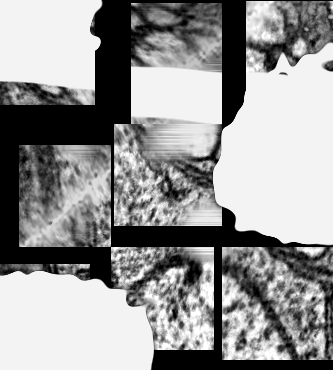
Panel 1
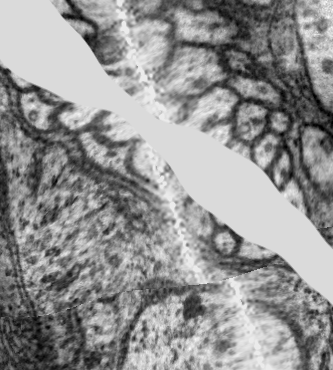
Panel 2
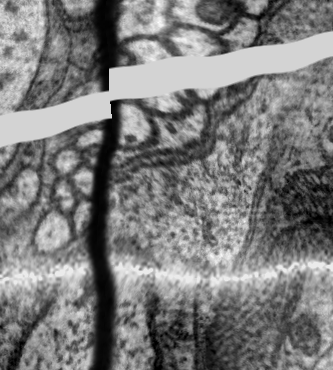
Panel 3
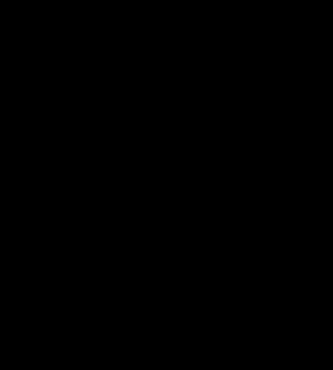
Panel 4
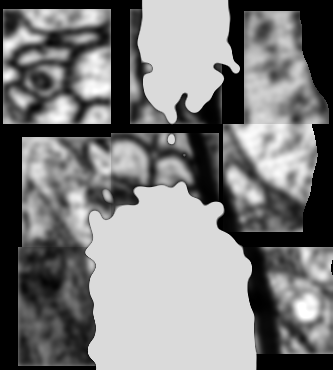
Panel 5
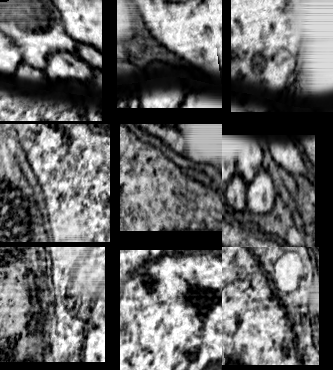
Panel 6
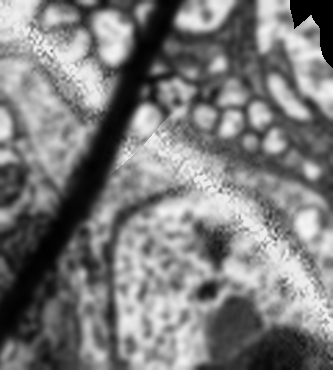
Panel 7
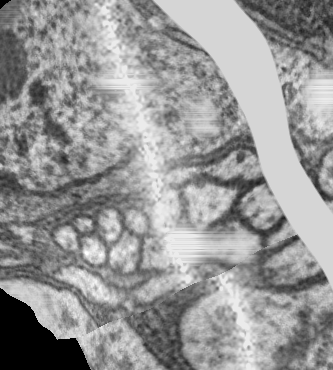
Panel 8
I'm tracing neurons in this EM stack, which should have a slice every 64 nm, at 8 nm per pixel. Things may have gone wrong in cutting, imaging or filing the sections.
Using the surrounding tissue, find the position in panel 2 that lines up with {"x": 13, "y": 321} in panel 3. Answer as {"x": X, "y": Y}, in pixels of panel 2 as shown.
{"x": 305, "y": 307}

